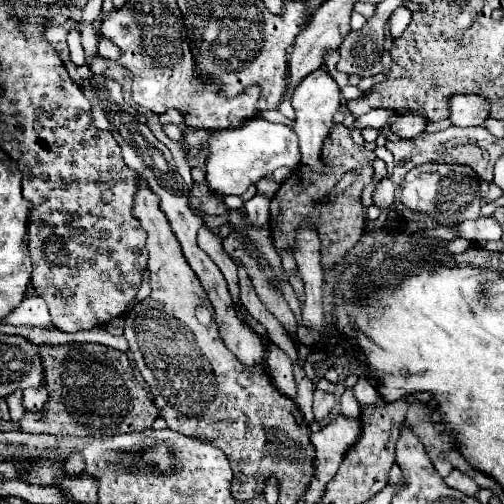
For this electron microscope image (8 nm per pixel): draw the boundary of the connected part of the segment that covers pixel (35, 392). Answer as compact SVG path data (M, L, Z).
M44 381L40 385L40 389L26 389L24 391L24 407L26 407L26 411L42 409L44 403L46 403L46 397L48 397L48 393L46 393L46 383Z

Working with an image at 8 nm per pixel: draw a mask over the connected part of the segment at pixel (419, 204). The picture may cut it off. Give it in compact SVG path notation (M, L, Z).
M426 163L408 171L402 185L402 203L412 211L428 213L440 225L454 225L466 219L476 219L482 207L482 189L474 171L466 165Z

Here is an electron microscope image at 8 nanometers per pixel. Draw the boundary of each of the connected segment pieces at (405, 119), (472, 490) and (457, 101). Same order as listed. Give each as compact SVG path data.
M407 112L400 116L390 129L402 138L414 138L425 131L426 122L422 115Z
M452 469L450 475L444 481L446 481L448 487L454 487L454 489L458 489L462 493L468 493L468 495L476 495L478 493L478 485L474 483L474 479L468 477L466 473L458 471L458 469Z
M452 95L450 97L450 121L458 127L484 125L490 103L478 95Z

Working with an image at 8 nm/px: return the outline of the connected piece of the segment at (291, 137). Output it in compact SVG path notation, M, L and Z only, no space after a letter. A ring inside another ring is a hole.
M252 117L238 129L214 131L210 137L210 157L206 159L206 181L212 191L222 195L242 195L262 177L272 175L278 167L294 169L298 153L298 135L280 123L270 123L262 117Z

